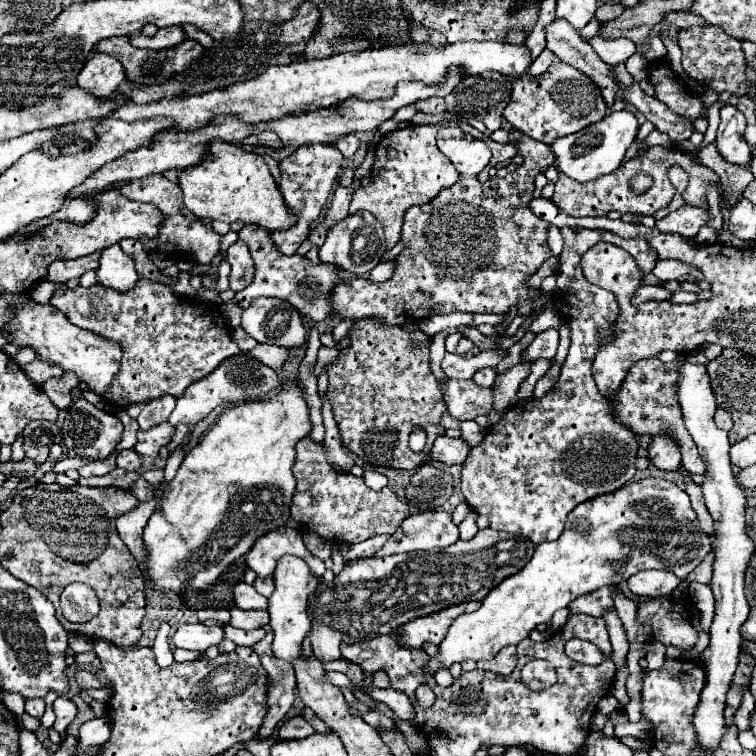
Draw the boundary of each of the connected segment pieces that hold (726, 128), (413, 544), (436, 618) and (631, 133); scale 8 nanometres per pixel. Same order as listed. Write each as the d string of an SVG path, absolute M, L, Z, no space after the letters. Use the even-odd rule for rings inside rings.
M726 104L720 108L720 126L716 134L718 150L720 154L724 154L728 162L748 166L752 146L746 144L744 140L744 128L746 128L746 118L736 106Z
M428 510L410 514L404 524L390 536L390 540L376 552L376 556L390 556L400 552L412 550L432 550L432 548L446 548L458 540L458 526L452 522L452 516L442 510Z
M464 602L460 606L450 606L450 608L444 608L436 614L416 618L416 620L400 626L400 632L402 632L400 644L408 646L408 648L422 648L422 644L426 640L432 644L440 644L446 638L450 624L460 614L474 612L476 608L478 608L478 602Z
M618 110L618 112L604 116L600 122L594 122L588 128L574 132L572 136L564 136L562 140L556 140L550 148L556 158L554 164L564 174L568 174L570 178L578 182L588 182L598 176L614 172L622 164L624 154L630 148L630 144L636 140L636 136L638 136L636 116L630 110Z

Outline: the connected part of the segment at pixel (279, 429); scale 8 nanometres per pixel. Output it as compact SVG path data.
M298 380L286 382L278 394L264 398L264 402L250 400L226 410L228 412L218 418L214 428L198 442L198 446L186 454L182 466L168 484L168 490L164 490L144 528L142 542L146 564L138 568L138 572L146 584L152 584L164 594L180 592L186 586L204 590L216 584L216 580L224 574L232 560L238 558L238 554L246 556L260 536L282 528L290 518L290 502L296 486L292 476L292 464L296 456L294 446L312 430L308 406L300 394Z

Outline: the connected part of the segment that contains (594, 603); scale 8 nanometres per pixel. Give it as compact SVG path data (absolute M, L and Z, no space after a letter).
M604 586L592 594L584 594L580 598L576 598L568 608L572 614L582 612L582 614L590 614L590 616L602 616L604 608L612 606L612 588Z

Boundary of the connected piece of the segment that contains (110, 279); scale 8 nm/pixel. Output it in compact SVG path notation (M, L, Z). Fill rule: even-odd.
M112 244L102 250L100 254L100 264L96 268L96 278L100 284L114 288L118 292L126 292L136 284L138 272L134 268L134 260L128 258L120 244Z

